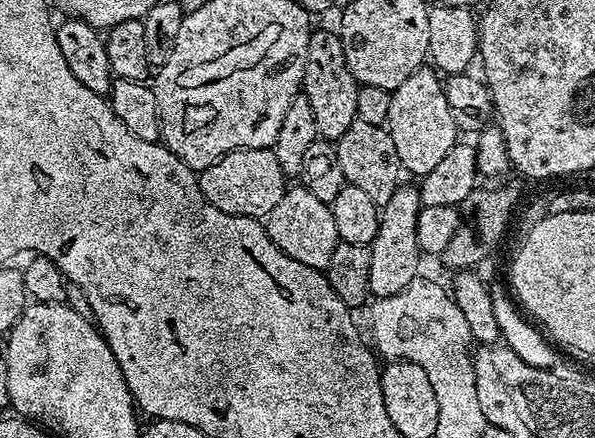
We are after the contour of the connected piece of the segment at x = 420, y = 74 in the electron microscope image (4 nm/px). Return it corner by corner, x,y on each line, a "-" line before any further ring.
422,66
392,94
391,110
387,113
391,142
395,142
402,169
408,175
410,172
415,178
422,178
459,142
459,129
455,118
451,118
451,106
447,106
442,77
432,67

